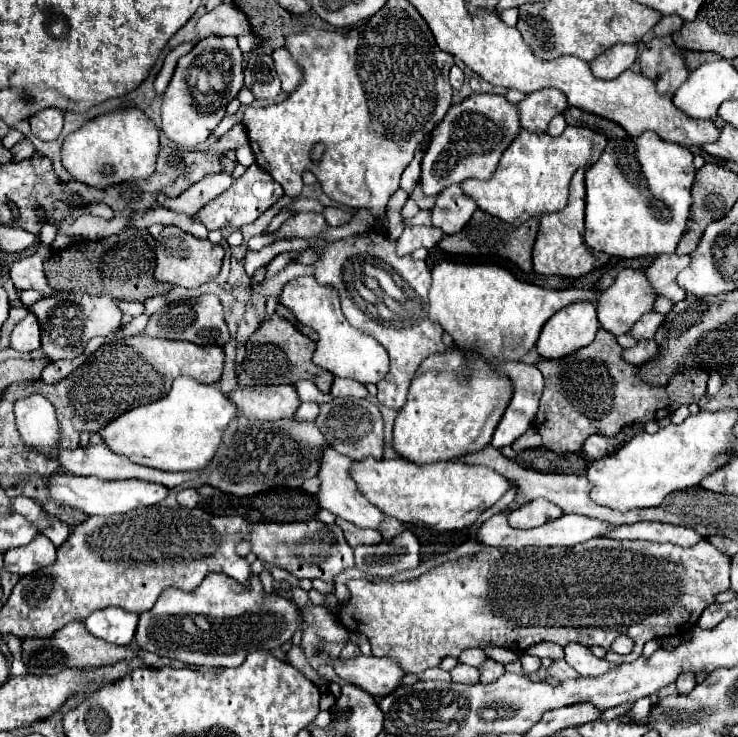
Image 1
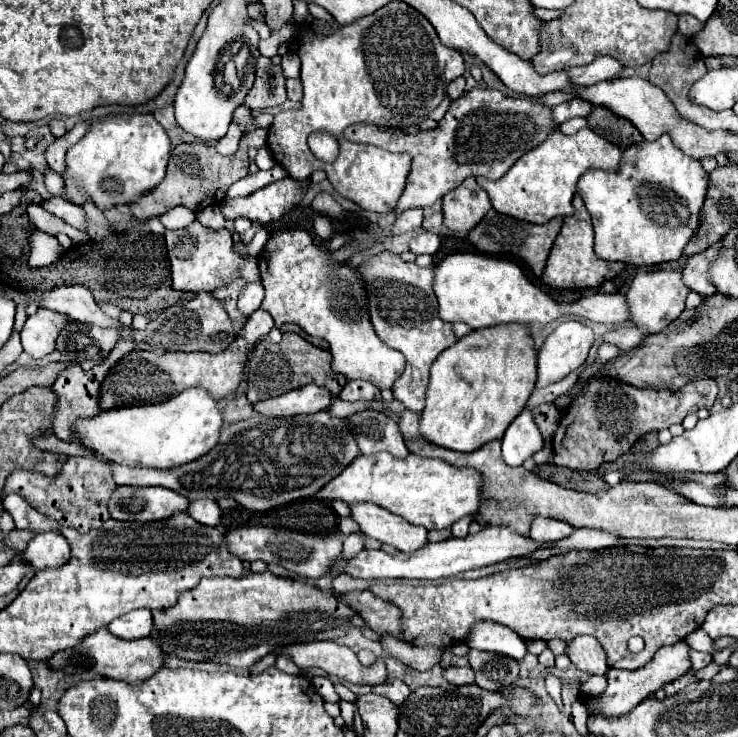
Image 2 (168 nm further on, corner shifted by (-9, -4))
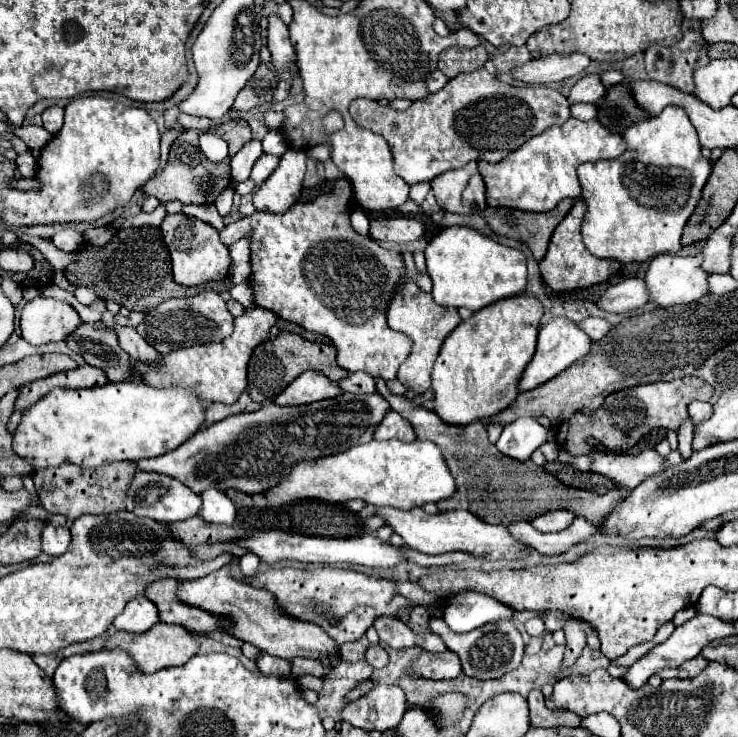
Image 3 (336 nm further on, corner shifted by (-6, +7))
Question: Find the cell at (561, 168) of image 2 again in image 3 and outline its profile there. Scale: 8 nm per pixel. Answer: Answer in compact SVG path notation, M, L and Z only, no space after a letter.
M567 119L563 125L553 125L541 135L511 151L503 161L491 165L481 161L479 173L487 187L487 205L511 207L521 211L551 211L561 199L579 199L581 187L577 181L577 165L585 161L617 159L625 151L621 135L609 133L599 121Z

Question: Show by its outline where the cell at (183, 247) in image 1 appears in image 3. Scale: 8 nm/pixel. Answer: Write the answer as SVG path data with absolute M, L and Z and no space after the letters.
M177 213L177 215L167 215L163 219L161 231L171 253L173 277L179 285L193 287L207 281L219 281L229 275L229 269L231 269L229 249L219 241L219 231L213 225L201 219L189 217L185 213Z

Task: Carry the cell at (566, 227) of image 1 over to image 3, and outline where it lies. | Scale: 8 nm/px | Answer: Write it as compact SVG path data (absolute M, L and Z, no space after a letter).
M577 199L575 205L571 207L571 211L565 215L565 219L555 227L555 233L549 241L547 255L539 263L541 277L553 291L571 291L571 289L583 289L583 287L591 287L595 283L603 283L613 273L617 273L621 267L621 263L615 259L597 259L589 253L589 249L585 247L585 243L581 239L583 237L581 235L583 217L585 217L585 201Z

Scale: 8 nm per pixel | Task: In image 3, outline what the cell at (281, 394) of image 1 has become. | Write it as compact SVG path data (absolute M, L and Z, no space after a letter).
M305 371L299 375L283 393L279 393L273 403L277 405L307 405L315 403L321 399L331 399L341 395L343 391L339 389L337 383L329 381L323 373L317 371Z

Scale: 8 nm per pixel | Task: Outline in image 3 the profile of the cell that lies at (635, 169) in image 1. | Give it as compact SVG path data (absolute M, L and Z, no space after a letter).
M665 107L657 117L649 117L637 125L631 125L623 139L627 149L611 161L581 163L577 177L587 203L587 215L583 221L583 241L595 257L617 259L621 263L649 261L661 253L677 253L681 249L681 231L695 211L701 189L711 173L711 163L701 155L695 127L681 107Z

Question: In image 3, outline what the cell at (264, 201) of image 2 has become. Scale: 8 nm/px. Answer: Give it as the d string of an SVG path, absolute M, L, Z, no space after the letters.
M287 149L287 153L281 157L279 167L253 193L255 209L265 213L287 211L287 207L291 207L301 193L305 177L305 161L307 161L305 151Z

